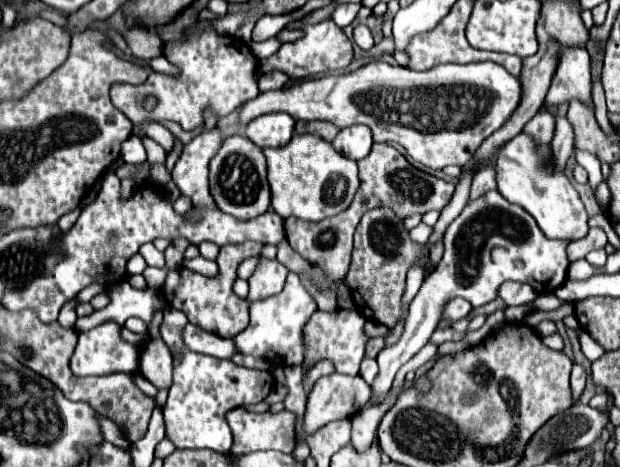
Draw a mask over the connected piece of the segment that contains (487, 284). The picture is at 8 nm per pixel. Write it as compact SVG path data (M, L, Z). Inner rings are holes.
M497 190L487 192L481 200L465 206L463 212L447 228L443 242L445 254L433 274L425 278L419 294L411 302L403 336L395 346L383 348L377 356L379 372L371 384L373 398L361 406L361 412L373 408L387 396L397 370L427 344L443 316L447 302L455 296L463 296L473 304L473 308L479 308L499 298L499 286L503 282L527 282L537 294L553 294L567 278L569 240L547 238L537 222L521 206L507 202Z

